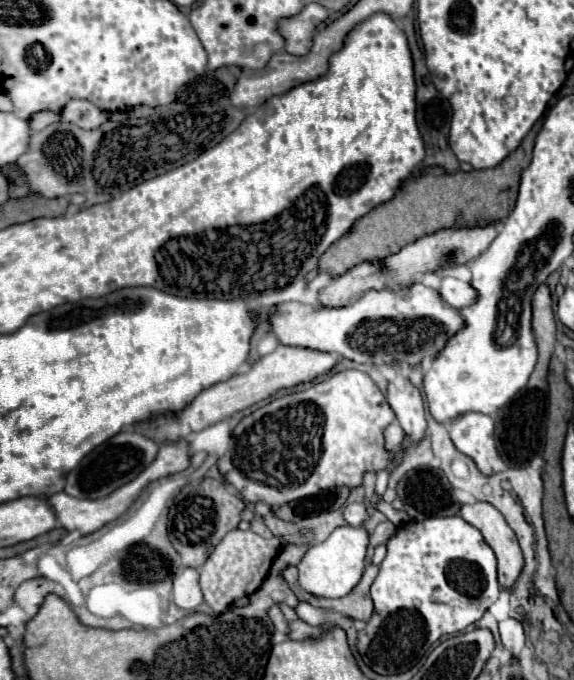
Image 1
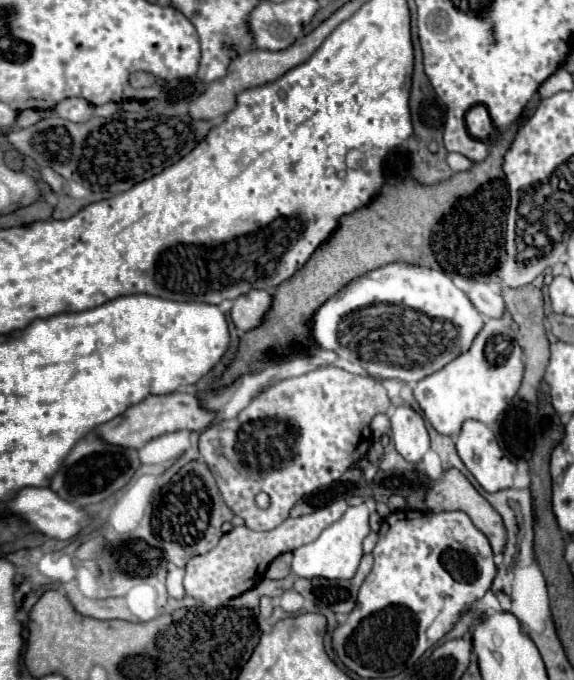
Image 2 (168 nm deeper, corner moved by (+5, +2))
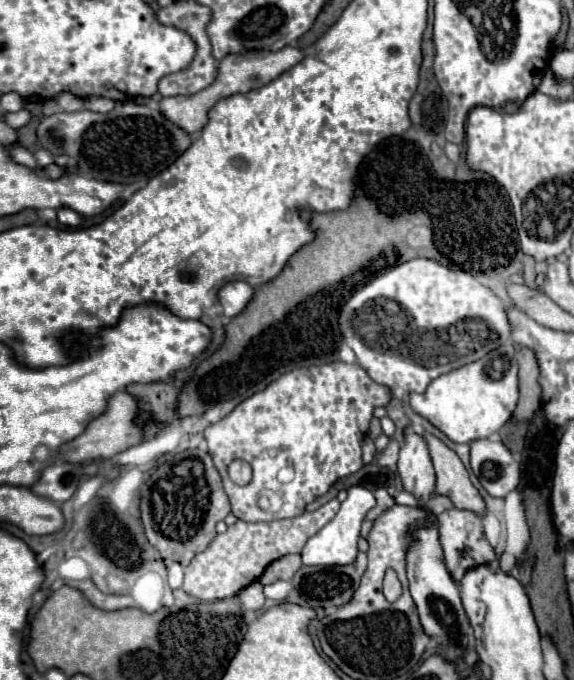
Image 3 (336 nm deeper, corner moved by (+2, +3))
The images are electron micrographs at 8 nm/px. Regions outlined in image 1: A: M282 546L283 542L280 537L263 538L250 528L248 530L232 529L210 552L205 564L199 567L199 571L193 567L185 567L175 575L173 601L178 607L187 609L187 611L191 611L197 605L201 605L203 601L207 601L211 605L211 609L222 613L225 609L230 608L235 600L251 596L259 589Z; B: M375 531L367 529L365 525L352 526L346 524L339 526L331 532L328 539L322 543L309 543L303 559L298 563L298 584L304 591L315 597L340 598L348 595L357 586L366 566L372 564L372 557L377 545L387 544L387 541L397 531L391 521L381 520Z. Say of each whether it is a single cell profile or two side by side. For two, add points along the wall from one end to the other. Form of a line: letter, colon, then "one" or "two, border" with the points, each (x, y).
A: two, border (199, 571), (199, 583), (205, 600)
B: two, border (370, 531), (365, 551), (365, 562), (367, 564)

